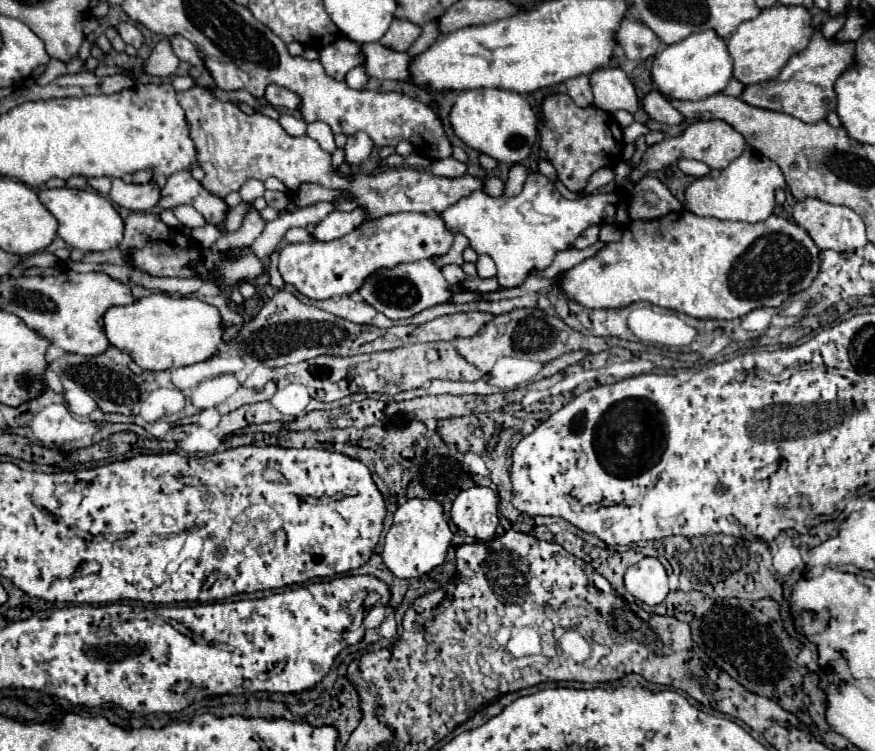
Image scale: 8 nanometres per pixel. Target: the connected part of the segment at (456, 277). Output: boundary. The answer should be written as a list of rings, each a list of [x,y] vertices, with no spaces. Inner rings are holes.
[[[455,264],[445,266],[443,268],[443,276],[449,282],[449,286],[453,286],[453,288],[461,288],[469,280],[469,276],[463,272],[463,268],[461,266],[455,266]]]

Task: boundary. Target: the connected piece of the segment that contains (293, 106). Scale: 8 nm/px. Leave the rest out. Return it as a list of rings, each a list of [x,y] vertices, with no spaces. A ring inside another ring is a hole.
[[[275,84],[267,86],[265,98],[267,98],[267,102],[269,102],[271,106],[275,106],[275,108],[283,106],[283,108],[289,108],[289,110],[299,110],[299,102],[301,102],[299,94],[291,92],[291,90],[287,90],[287,88],[275,86]]]

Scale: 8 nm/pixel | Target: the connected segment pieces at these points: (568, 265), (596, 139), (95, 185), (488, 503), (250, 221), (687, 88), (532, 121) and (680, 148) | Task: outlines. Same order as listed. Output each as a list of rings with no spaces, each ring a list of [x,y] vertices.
[[[598,240],[594,245],[583,250],[569,248],[569,250],[565,250],[565,252],[559,252],[549,268],[545,268],[545,270],[541,270],[541,272],[533,272],[533,274],[543,276],[543,278],[555,278],[555,276],[559,276],[559,274],[575,268],[575,264],[579,264],[579,262],[595,256],[604,245],[603,242]]]
[[[553,94],[543,100],[543,116],[547,122],[541,128],[541,148],[569,190],[581,192],[591,174],[601,168],[615,168],[623,160],[623,130],[605,110],[579,108],[567,94]]]
[[[89,178],[87,184],[89,184],[93,190],[97,190],[101,196],[107,196],[109,190],[111,190],[111,180],[109,180],[109,178]]]
[[[485,486],[463,490],[453,502],[451,520],[467,536],[477,540],[491,540],[499,524],[495,492]]]
[[[249,210],[243,226],[237,230],[237,232],[231,232],[231,234],[223,234],[213,246],[211,250],[227,250],[231,246],[251,246],[263,232],[265,228],[265,220],[261,218],[261,214],[257,210]]]
[[[713,30],[691,34],[689,38],[667,46],[653,62],[651,80],[657,90],[671,100],[703,100],[721,92],[731,80],[733,62],[727,52],[725,40],[721,40]]]
[[[477,88],[459,92],[449,114],[449,122],[467,146],[505,164],[517,164],[527,158],[537,140],[537,118],[529,102],[521,94],[509,90]]]
[[[699,120],[689,124],[679,136],[675,138],[665,138],[659,144],[653,144],[647,148],[647,152],[641,158],[641,164],[637,168],[633,168],[631,172],[631,180],[637,182],[643,174],[647,172],[655,172],[661,168],[669,168],[675,166],[681,158],[693,158],[699,162],[705,162],[709,168],[725,168],[729,162],[733,162],[745,148],[745,138],[727,122],[723,120]]]

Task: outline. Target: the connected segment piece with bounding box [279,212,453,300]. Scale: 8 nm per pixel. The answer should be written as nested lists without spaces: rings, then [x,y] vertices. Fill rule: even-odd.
[[[399,212],[399,214],[389,214],[383,218],[367,220],[361,226],[357,226],[353,232],[339,240],[331,242],[299,242],[299,244],[287,244],[281,248],[281,258],[279,258],[279,272],[285,280],[285,284],[291,284],[297,292],[311,300],[327,300],[333,296],[349,296],[363,286],[363,282],[375,274],[375,270],[381,268],[395,268],[397,264],[403,262],[415,262],[423,258],[433,258],[439,254],[445,254],[453,244],[453,234],[445,228],[443,220],[439,214],[415,214],[415,212]]]

